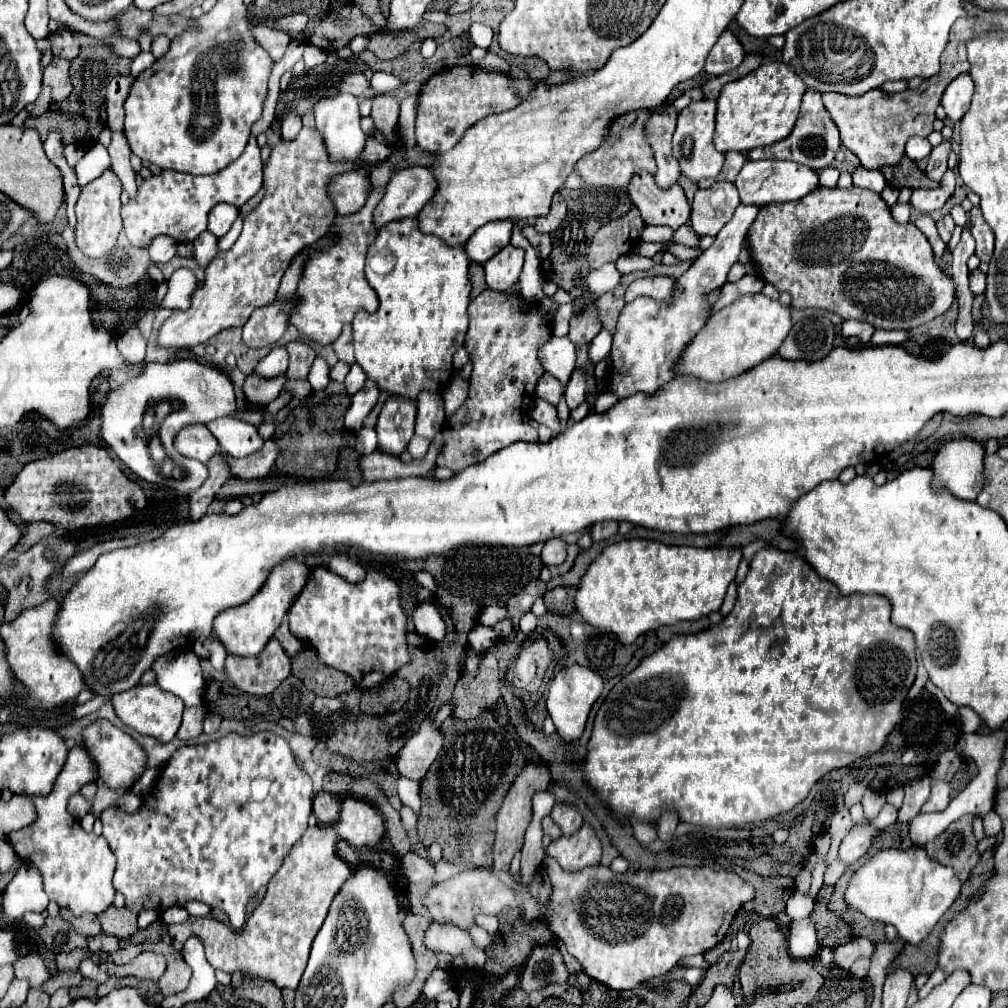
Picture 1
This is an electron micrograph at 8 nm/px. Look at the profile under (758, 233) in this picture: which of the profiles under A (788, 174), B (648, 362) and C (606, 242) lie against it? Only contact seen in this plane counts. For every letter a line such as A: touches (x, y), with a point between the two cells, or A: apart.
A: touches (792, 200)
B: touches (751, 224)
C: apart

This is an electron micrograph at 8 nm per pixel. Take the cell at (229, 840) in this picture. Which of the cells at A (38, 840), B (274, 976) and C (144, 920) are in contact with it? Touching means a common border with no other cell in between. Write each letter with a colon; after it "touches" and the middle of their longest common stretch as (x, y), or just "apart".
A: touches (116, 861)
B: touches (286, 856)
C: touches (149, 908)

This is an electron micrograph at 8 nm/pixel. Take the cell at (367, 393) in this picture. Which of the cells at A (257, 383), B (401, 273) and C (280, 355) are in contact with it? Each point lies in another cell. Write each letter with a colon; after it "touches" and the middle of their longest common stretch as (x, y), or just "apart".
A: apart
B: touches (375, 382)
C: apart

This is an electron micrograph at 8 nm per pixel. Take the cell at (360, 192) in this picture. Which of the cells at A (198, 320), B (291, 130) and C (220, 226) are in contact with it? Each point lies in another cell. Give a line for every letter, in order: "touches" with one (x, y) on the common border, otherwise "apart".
A: touches (328, 192)
B: apart
C: apart

